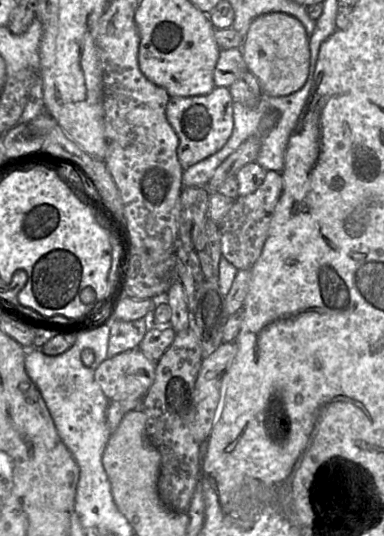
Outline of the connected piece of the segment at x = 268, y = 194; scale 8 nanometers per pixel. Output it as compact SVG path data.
M267 171L265 179L258 189L251 194L236 198L231 209L218 223L222 256L237 270L250 270L260 257L282 192L281 172Z

